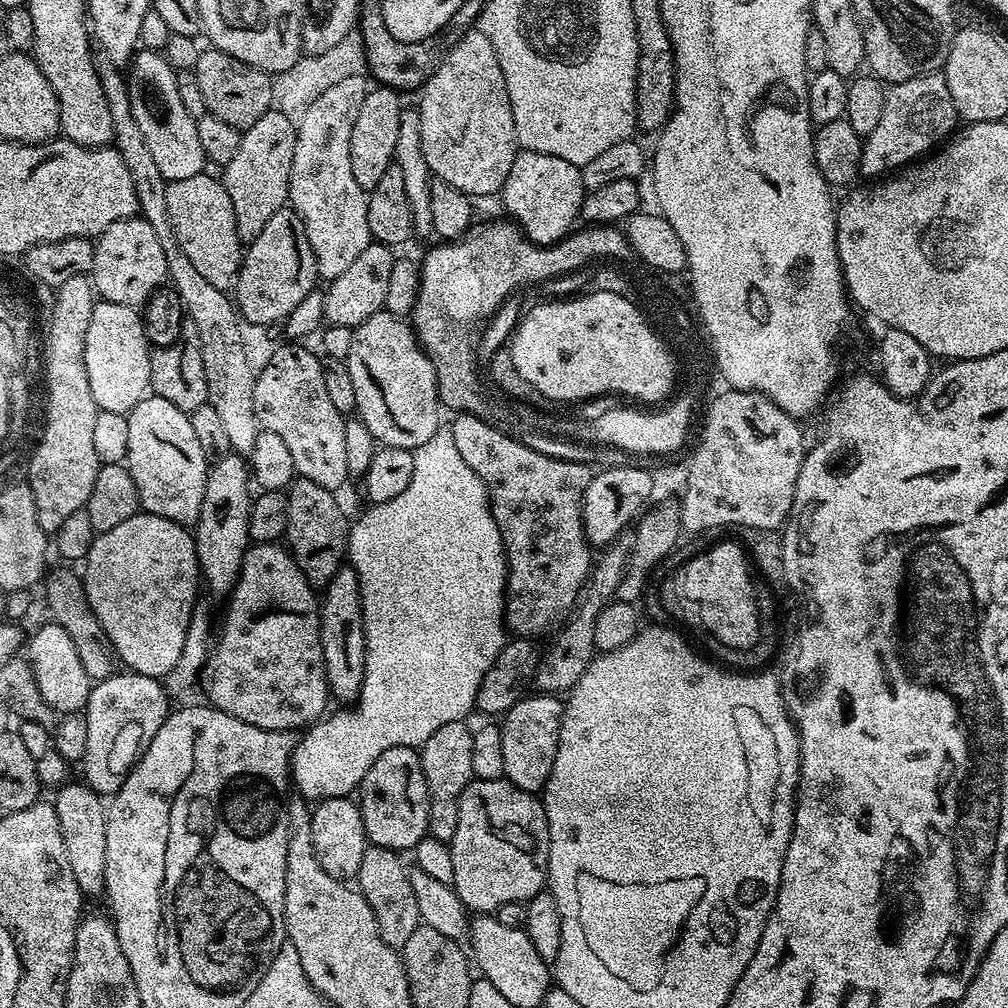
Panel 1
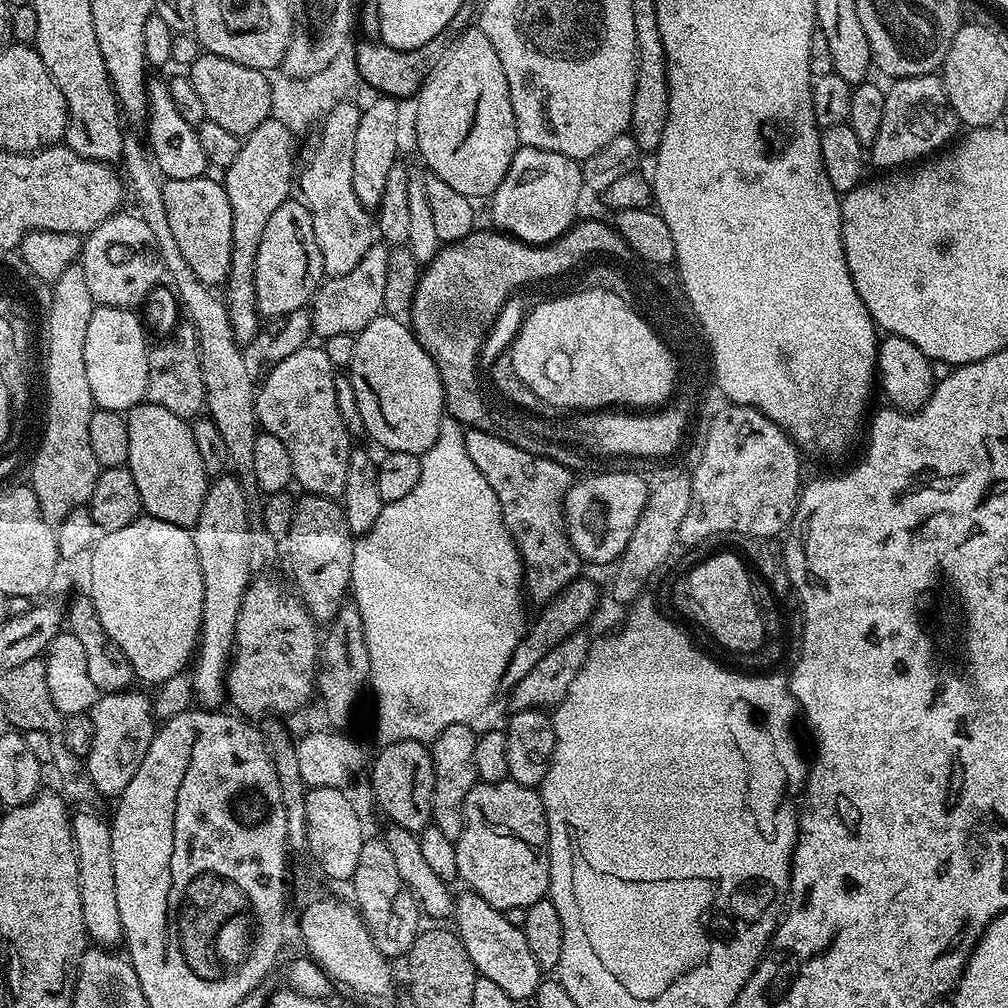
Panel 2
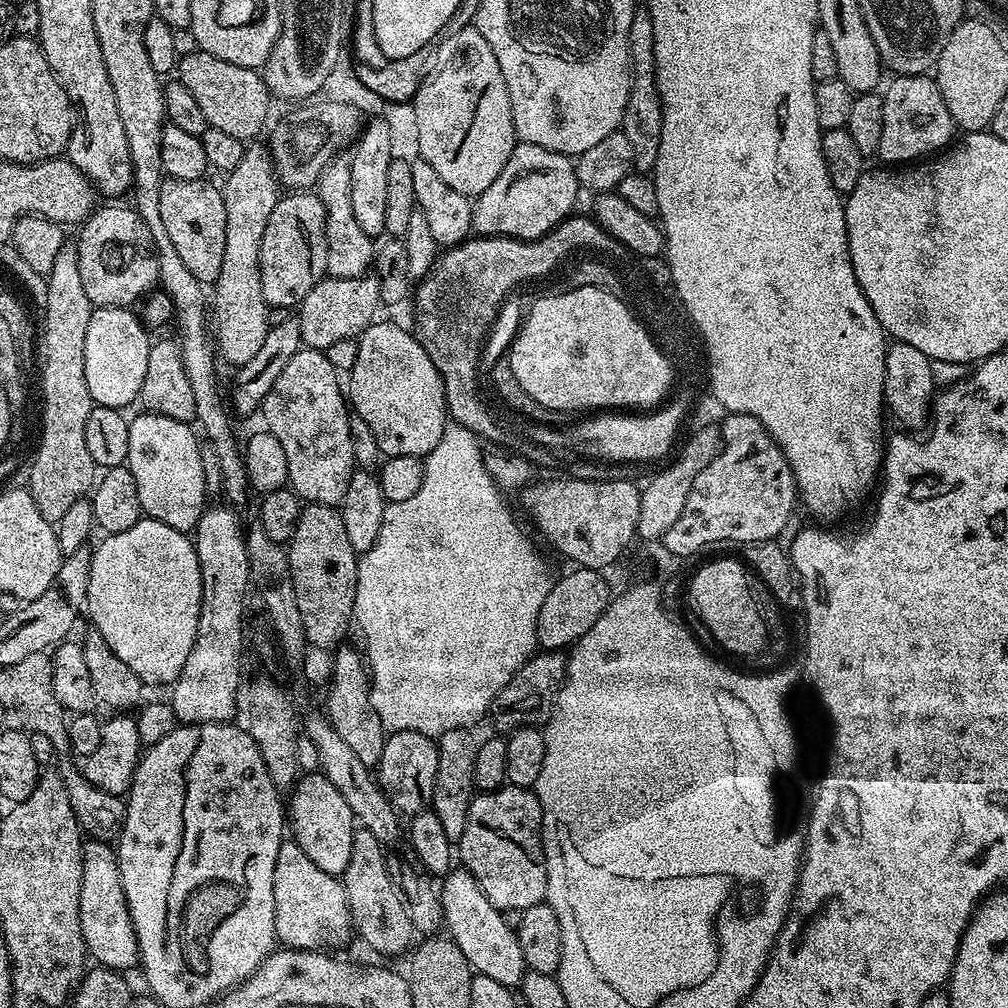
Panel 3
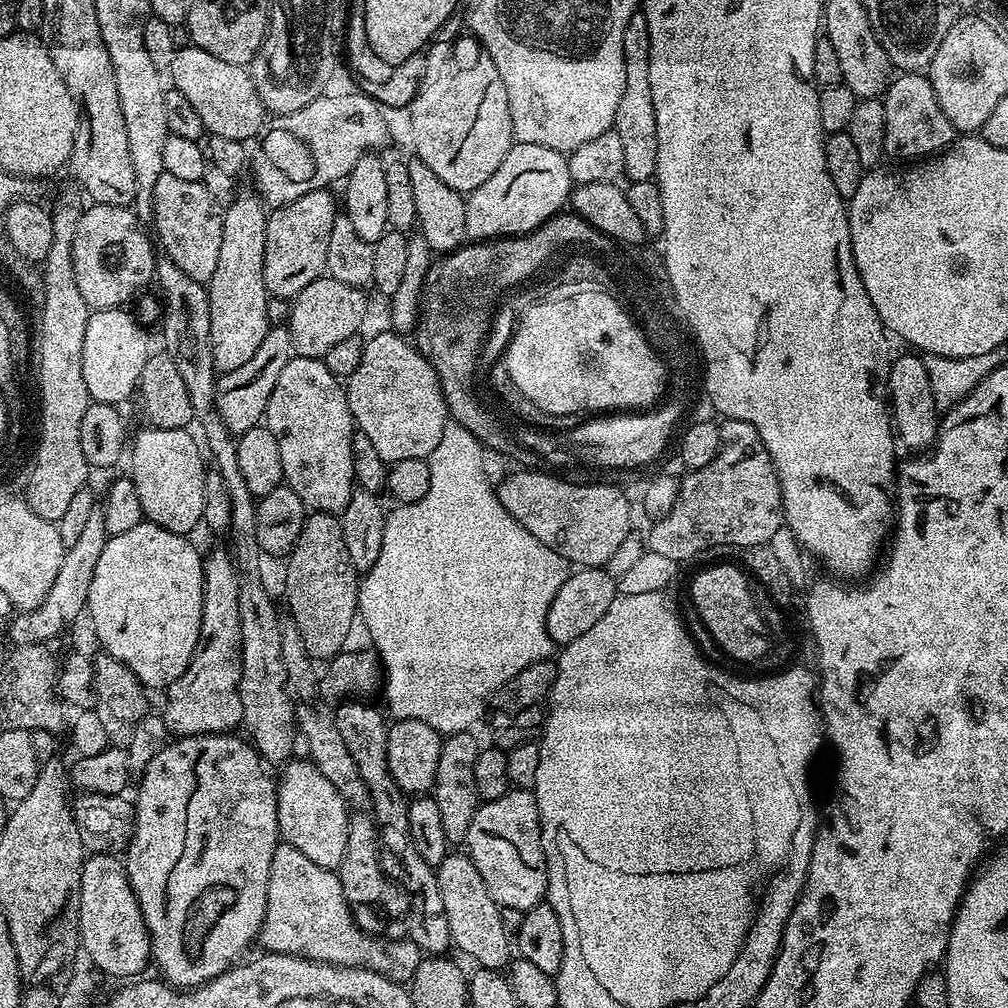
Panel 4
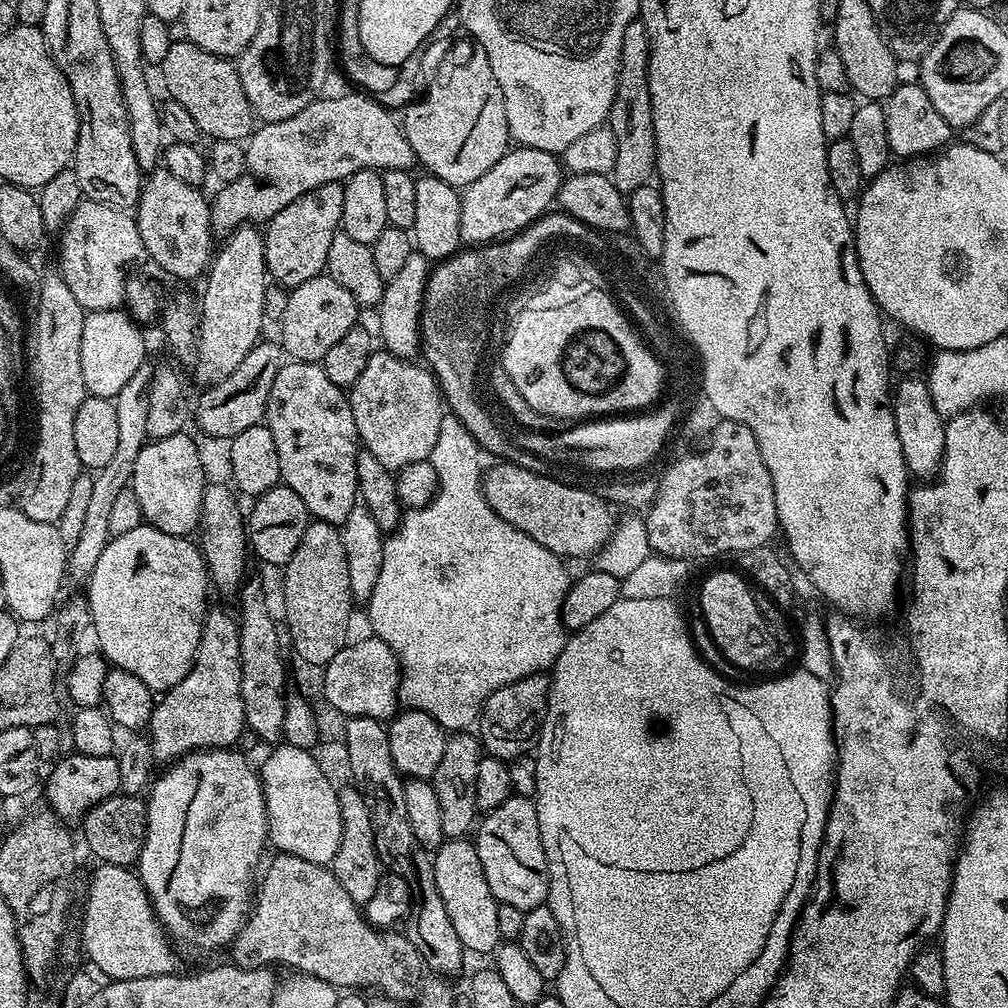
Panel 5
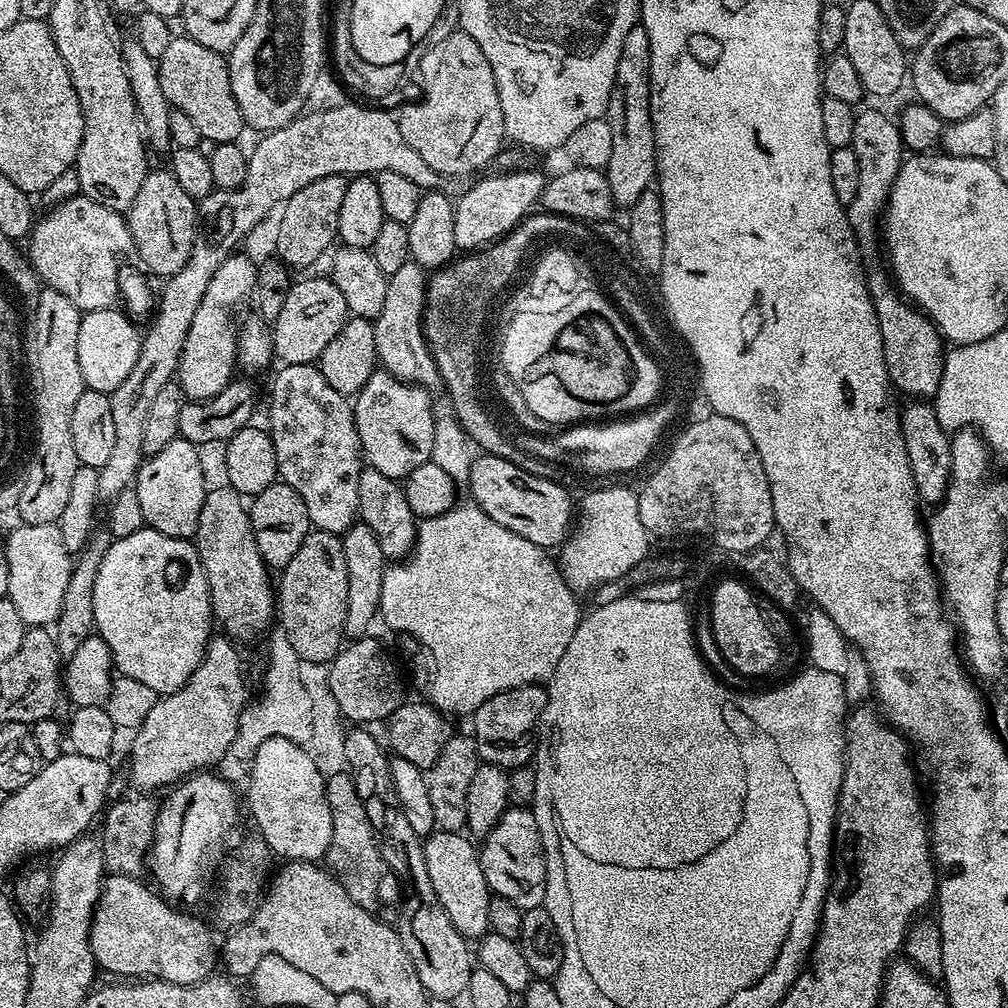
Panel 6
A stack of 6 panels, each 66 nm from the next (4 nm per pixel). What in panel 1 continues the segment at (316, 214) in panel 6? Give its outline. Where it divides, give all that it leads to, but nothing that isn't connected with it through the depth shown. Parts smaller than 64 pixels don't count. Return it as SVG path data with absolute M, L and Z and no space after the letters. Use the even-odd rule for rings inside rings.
M285 206L266 222L262 234L243 249L240 275L234 285L234 303L239 315L252 324L280 324L317 287L316 259L306 238L306 226L291 206Z

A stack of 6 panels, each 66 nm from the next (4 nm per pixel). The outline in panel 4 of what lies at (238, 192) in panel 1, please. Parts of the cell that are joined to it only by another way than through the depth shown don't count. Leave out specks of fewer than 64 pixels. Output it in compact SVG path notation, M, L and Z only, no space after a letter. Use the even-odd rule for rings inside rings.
M251 191L236 196L222 212L222 247L218 249L218 266L214 266L212 279L208 281L208 297L210 298L210 342L212 358L216 363L217 373L238 370L242 362L250 362L262 346L262 338L266 338L269 330L266 306L269 302L268 287L264 281L264 255L266 254L266 204L259 195Z

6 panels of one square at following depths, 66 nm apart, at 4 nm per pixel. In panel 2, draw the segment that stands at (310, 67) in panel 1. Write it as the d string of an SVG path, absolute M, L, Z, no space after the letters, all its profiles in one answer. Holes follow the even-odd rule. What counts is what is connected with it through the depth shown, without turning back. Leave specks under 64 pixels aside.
M352 50L339 52L334 62L330 62L330 66L326 66L324 70L318 70L318 74L313 76L294 77L284 74L281 77L281 80L278 78L272 80L271 119L282 122L293 130L298 130L298 127L310 123L311 120L319 121L333 104L349 95L348 91L351 88L361 87L362 84L356 54Z

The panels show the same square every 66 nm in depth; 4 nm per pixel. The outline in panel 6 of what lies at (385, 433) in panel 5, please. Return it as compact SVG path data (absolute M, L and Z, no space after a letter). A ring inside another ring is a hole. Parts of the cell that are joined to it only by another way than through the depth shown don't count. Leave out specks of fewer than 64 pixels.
M378 370L370 378L370 382L366 382L366 386L362 386L362 390L357 392L352 404L352 413L354 414L354 422L358 430L358 438L360 439L360 451L363 459L366 461L367 467L378 470L378 474L386 474L386 478L400 482L408 477L410 470L418 470L418 466L429 463L432 459L432 451L434 450L434 422L436 421L436 412L432 408L432 400L429 389L422 388L418 384L410 384L407 380L399 380L397 376L390 375L389 372Z

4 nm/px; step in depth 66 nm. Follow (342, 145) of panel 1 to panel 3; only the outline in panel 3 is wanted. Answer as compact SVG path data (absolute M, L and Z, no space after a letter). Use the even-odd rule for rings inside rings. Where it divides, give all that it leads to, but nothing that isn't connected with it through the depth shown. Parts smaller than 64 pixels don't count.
M337 155L329 161L327 168L315 183L314 191L326 210L327 275L338 278L358 278L373 267L374 240L366 234L366 230L362 230L362 226L358 226L358 218L354 218L354 209L350 206L349 157L342 155Z

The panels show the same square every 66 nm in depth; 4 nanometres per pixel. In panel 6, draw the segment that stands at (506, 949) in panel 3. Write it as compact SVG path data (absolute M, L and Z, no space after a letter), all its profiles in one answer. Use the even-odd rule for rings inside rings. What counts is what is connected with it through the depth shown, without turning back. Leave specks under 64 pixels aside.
M441 832L423 837L426 874L430 874L430 886L446 910L446 918L454 922L454 930L465 938L479 938L489 931L488 914L490 889L486 874L482 874L482 862L477 845L464 832ZM468 840L469 841L468 841ZM473 936L473 937L472 937Z

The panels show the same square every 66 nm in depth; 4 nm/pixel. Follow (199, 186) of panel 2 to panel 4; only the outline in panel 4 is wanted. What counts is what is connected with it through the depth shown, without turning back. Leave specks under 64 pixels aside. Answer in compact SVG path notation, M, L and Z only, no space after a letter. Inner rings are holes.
M164 171L162 178L158 178L158 183L154 185L154 202L152 203L152 218L150 221L151 227L156 227L156 236L155 239L158 241L160 239L160 244L164 247L162 250L163 255L171 259L175 266L178 266L179 270L182 270L183 274L189 275L194 282L198 282L202 285L207 285L208 281L212 279L214 274L214 266L218 266L218 249L222 247L222 212L218 207L216 209L216 200L211 196L210 193L204 189L205 185L201 181L195 180L194 182L185 182L182 178L174 178L174 174Z

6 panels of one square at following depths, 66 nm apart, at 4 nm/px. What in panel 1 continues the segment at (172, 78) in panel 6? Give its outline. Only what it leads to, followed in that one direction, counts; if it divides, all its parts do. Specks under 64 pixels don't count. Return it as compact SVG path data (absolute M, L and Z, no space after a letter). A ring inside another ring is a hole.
M205 47L194 71L208 112L222 118L222 122L230 122L230 126L241 130L254 126L254 122L272 108L272 76L222 50Z

